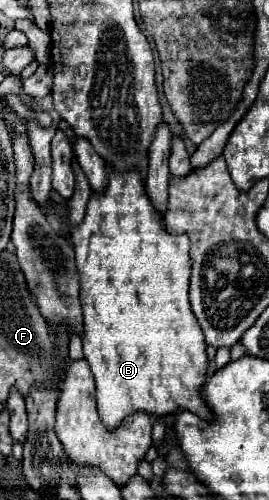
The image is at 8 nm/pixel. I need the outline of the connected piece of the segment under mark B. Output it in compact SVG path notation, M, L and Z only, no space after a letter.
M108 168L108 190L104 194L92 194L90 202L86 206L86 216L84 220L72 228L70 232L70 240L74 244L74 252L76 252L76 264L78 264L78 272L80 272L80 302L82 302L82 312L84 312L84 334L82 334L82 342L84 342L84 358L90 364L92 376L96 380L96 400L98 400L98 412L102 418L102 424L106 426L106 430L116 430L120 426L120 422L124 418L128 418L134 412L146 412L148 416L154 418L166 418L172 414L178 414L182 410L188 410L196 416L200 416L206 422L214 420L214 414L210 412L208 404L202 398L202 386L206 382L206 372L208 372L208 356L206 356L206 342L204 342L204 334L200 324L196 322L196 316L192 314L190 308L190 300L188 300L188 286L190 286L190 240L186 234L182 236L172 236L170 232L166 232L164 222L160 218L160 214L154 210L150 198L146 196L146 190L142 186L142 178L136 172L128 172L128 174L116 174L112 168Z

